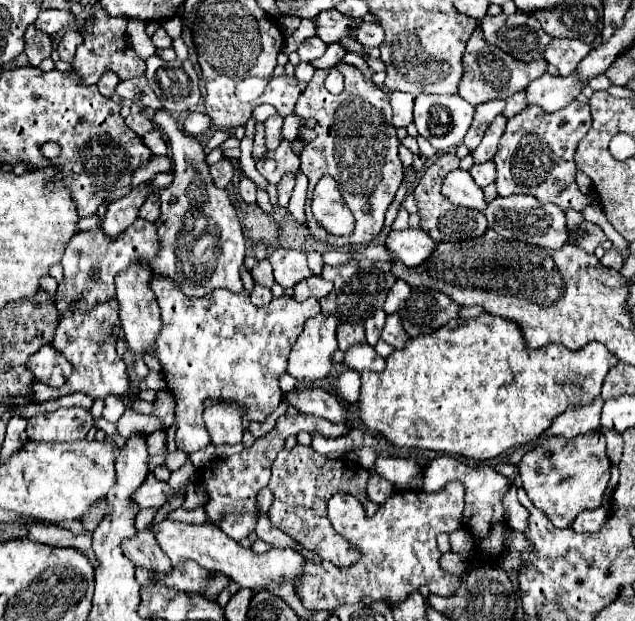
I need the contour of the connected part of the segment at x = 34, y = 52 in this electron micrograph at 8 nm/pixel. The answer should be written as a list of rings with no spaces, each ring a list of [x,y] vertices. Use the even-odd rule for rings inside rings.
[[[30,25],[28,31],[26,31],[26,49],[24,49],[24,53],[28,55],[30,67],[40,67],[40,63],[46,57],[50,57],[52,49],[54,49],[54,45],[52,45],[50,37],[36,31],[36,27]]]

